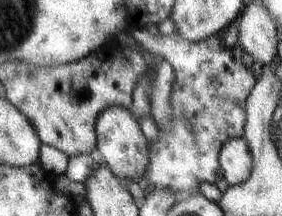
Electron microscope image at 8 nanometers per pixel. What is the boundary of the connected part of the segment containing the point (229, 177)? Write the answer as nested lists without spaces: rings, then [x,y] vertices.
[[[244,137],[226,140],[219,151],[219,164],[223,178],[230,185],[247,182],[253,170],[253,158],[247,140]]]

